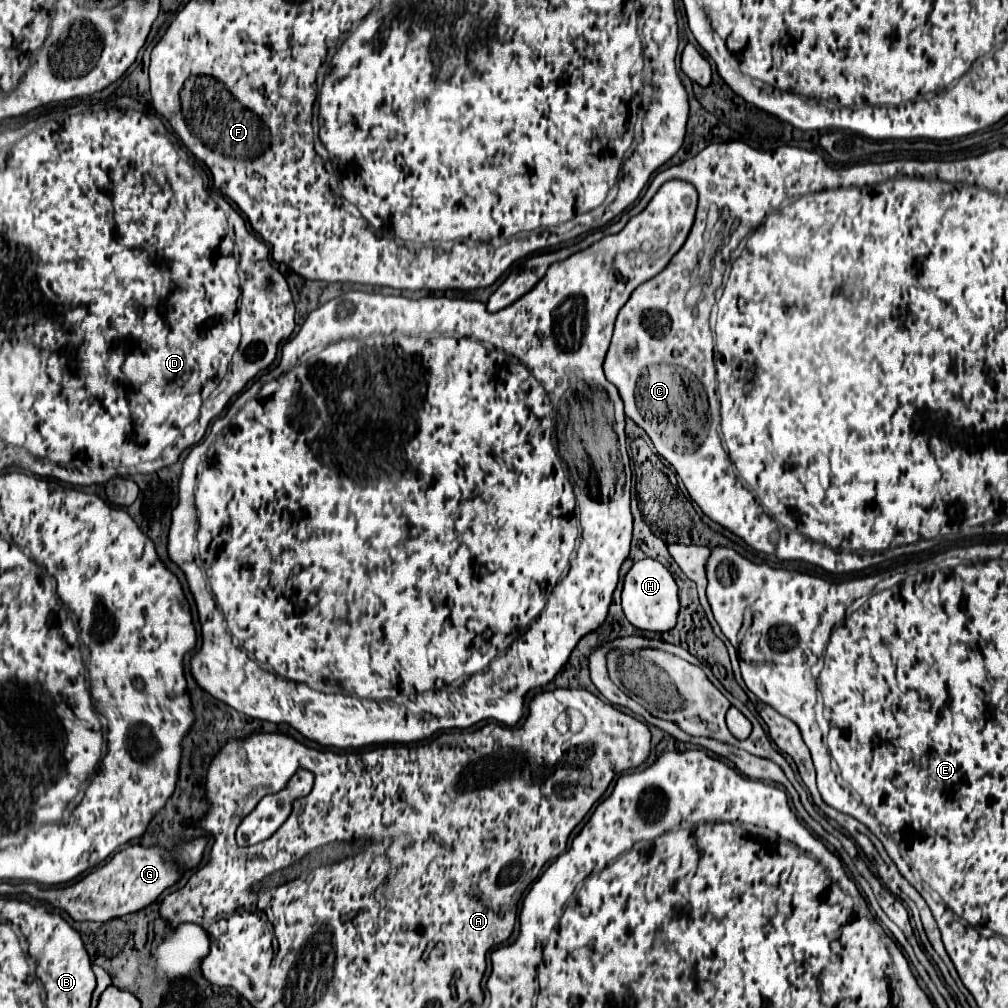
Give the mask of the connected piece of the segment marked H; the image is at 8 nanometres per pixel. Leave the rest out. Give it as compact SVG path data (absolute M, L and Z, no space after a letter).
M644 558L632 566L632 570L626 574L624 590L622 590L622 608L632 626L638 630L648 632L668 632L676 626L680 600L678 600L678 586L674 576L668 572L668 568L652 558Z

